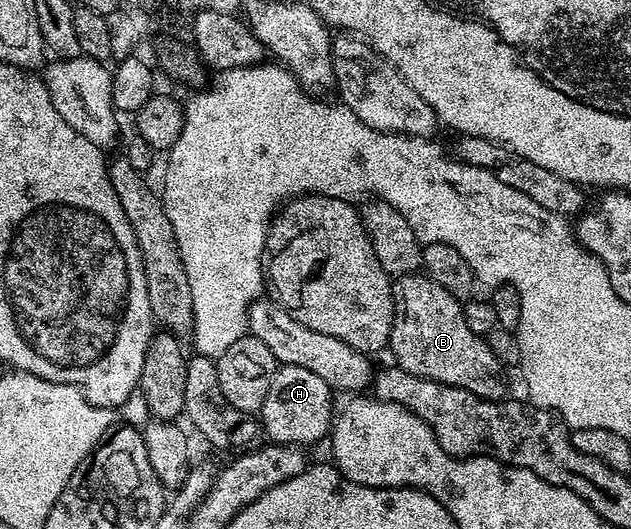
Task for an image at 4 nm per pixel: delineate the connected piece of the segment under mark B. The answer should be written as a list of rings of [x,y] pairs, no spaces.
[[[423,273],[398,276],[392,282],[391,292],[395,298],[395,320],[391,330],[389,351],[395,354],[394,362],[397,366],[417,377],[465,389],[482,399],[502,400],[508,394],[509,387],[505,381],[503,384],[501,373],[503,371],[497,357],[493,355],[486,338],[469,329],[469,324],[463,316],[463,303],[460,300],[455,299],[450,292]]]

